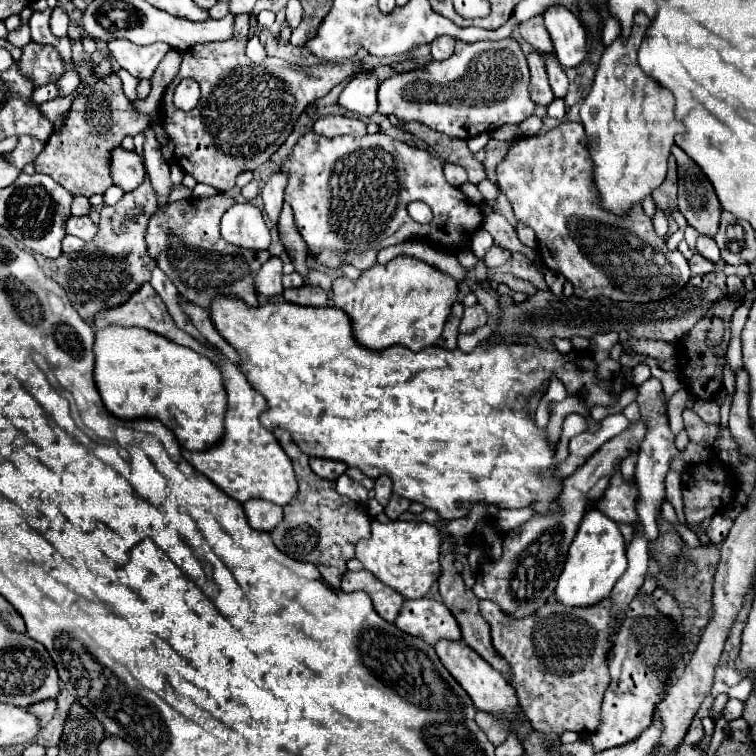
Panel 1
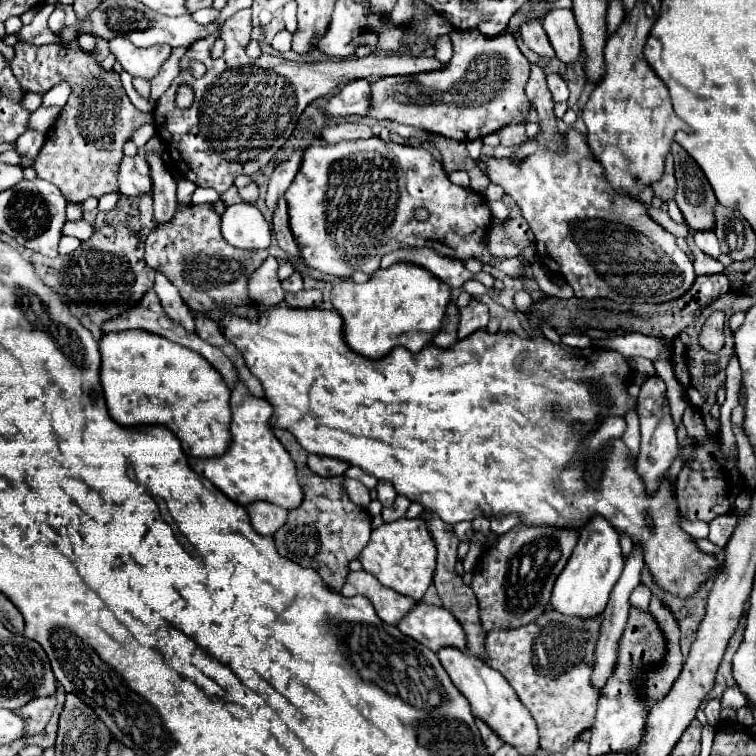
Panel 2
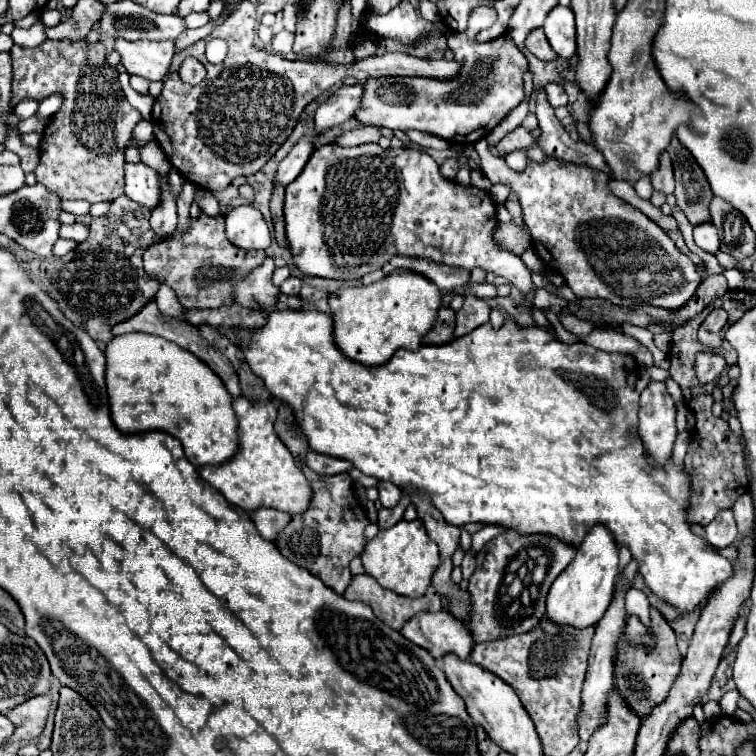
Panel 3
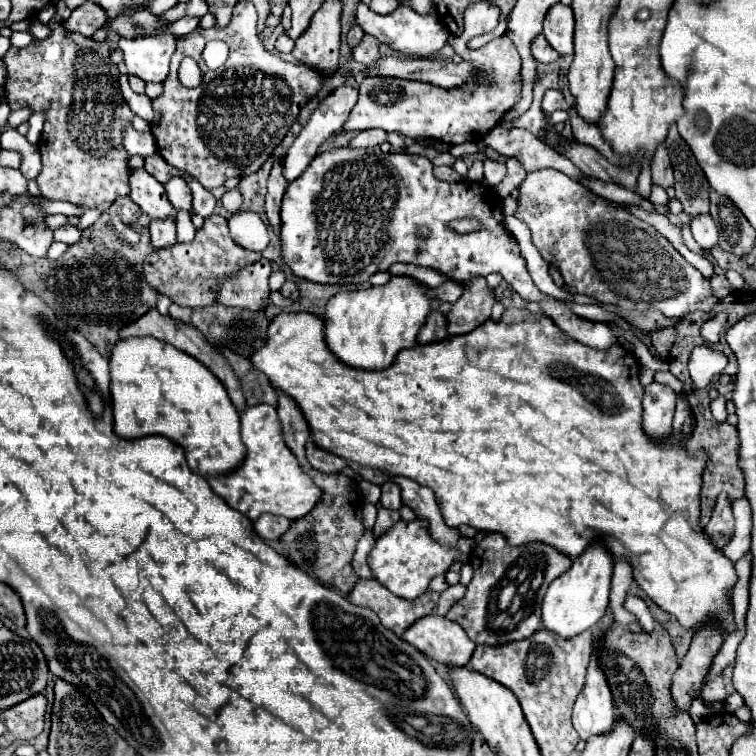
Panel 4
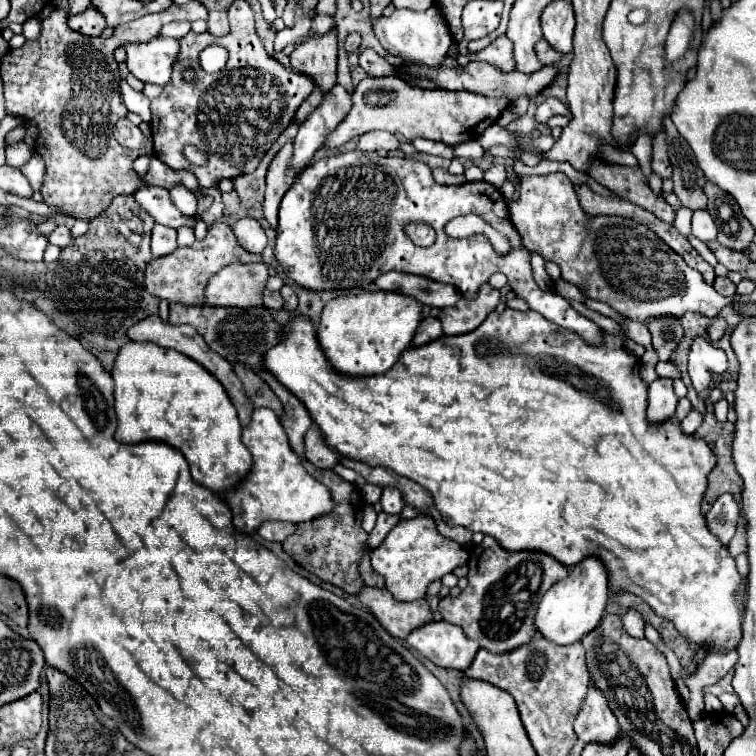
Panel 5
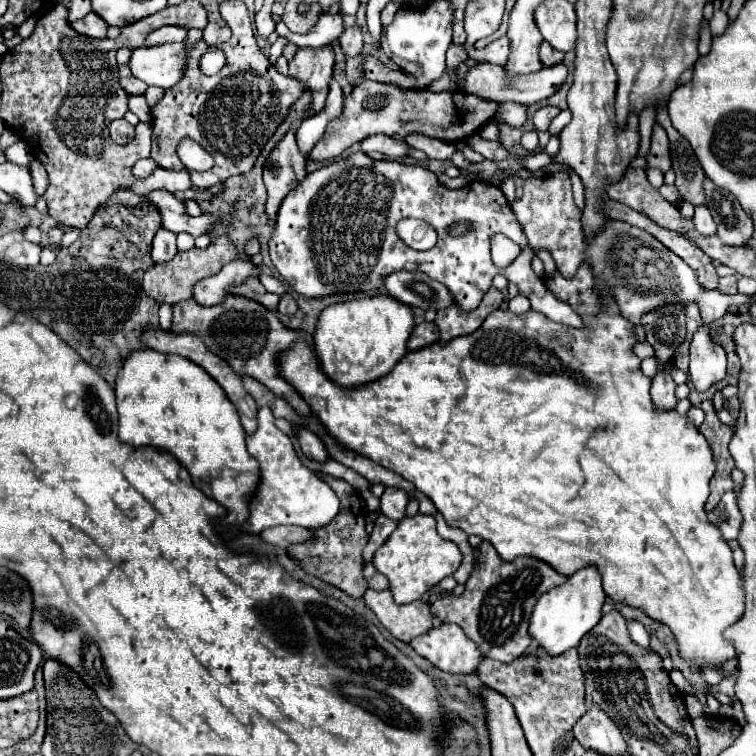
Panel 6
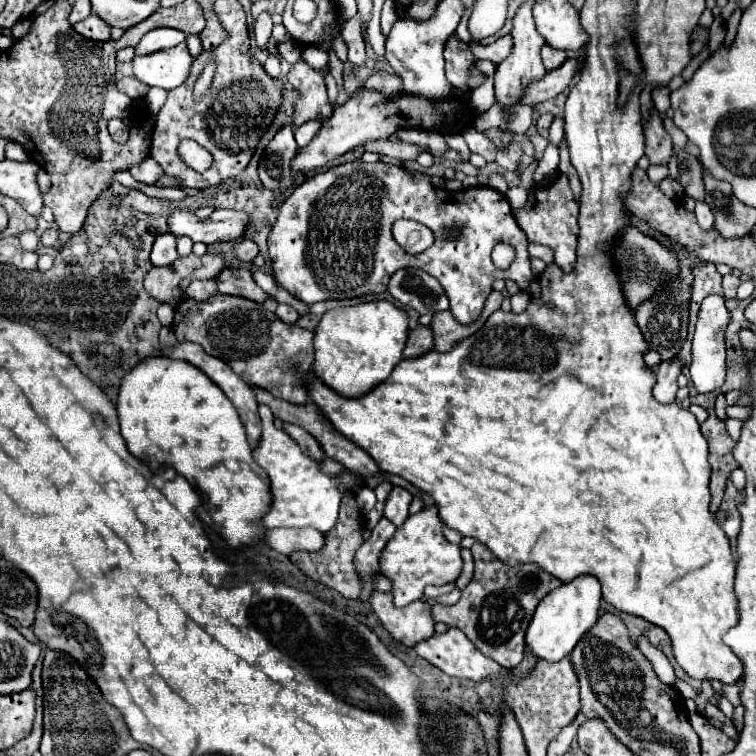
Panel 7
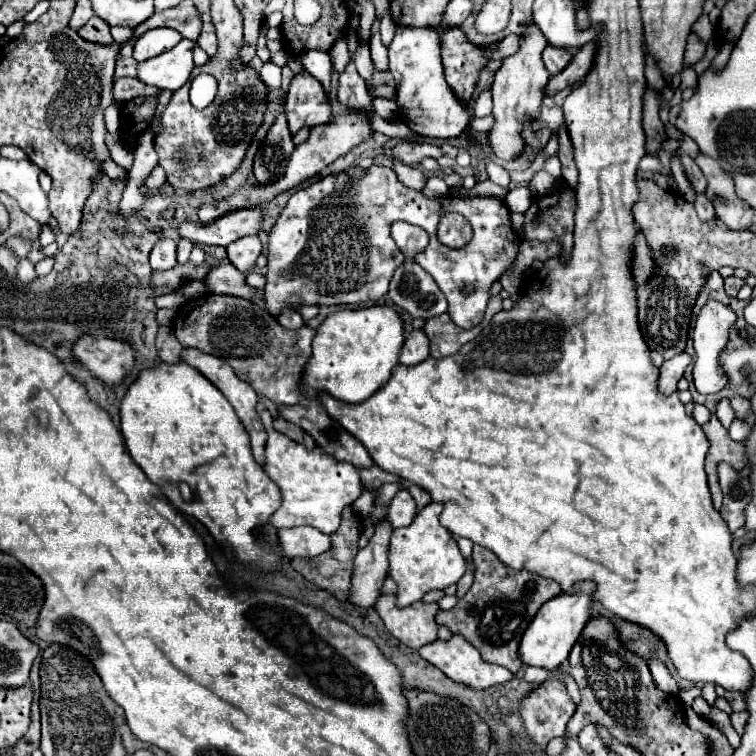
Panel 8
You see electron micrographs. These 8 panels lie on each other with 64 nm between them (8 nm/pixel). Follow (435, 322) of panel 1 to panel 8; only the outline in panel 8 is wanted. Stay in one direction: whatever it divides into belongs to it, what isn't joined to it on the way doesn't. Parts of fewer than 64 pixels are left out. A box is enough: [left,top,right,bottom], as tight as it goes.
[304,304,404,404]

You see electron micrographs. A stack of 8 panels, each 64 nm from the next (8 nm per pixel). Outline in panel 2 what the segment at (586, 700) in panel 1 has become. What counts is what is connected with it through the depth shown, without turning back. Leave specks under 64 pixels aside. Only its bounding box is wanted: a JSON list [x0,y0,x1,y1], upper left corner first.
[484,614,604,752]

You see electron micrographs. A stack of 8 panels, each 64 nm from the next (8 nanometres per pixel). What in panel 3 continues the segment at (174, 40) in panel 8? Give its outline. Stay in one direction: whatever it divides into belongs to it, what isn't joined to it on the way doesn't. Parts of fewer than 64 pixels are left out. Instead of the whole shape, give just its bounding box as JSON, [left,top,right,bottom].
[184,12,210,28]

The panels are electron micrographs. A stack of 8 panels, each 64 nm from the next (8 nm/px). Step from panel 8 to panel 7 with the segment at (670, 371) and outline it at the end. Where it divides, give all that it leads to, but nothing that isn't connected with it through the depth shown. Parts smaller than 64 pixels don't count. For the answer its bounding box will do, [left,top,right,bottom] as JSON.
[654,358,682,404]

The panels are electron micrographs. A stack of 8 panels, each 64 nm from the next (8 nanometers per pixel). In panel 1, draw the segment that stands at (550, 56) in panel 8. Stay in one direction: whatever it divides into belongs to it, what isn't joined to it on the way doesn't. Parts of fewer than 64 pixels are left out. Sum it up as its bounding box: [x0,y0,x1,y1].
[520,14,552,54]

